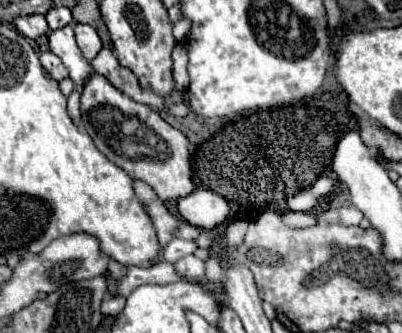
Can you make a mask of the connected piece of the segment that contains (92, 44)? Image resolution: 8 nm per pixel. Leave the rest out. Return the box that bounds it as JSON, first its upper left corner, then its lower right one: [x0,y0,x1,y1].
[74,24,102,62]

